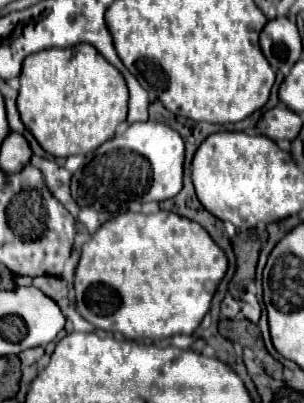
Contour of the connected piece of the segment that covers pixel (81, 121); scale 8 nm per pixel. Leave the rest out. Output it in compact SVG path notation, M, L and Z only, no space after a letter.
M92 44L50 48L30 54L20 72L18 112L40 146L54 158L96 150L126 122L128 88L124 76Z

